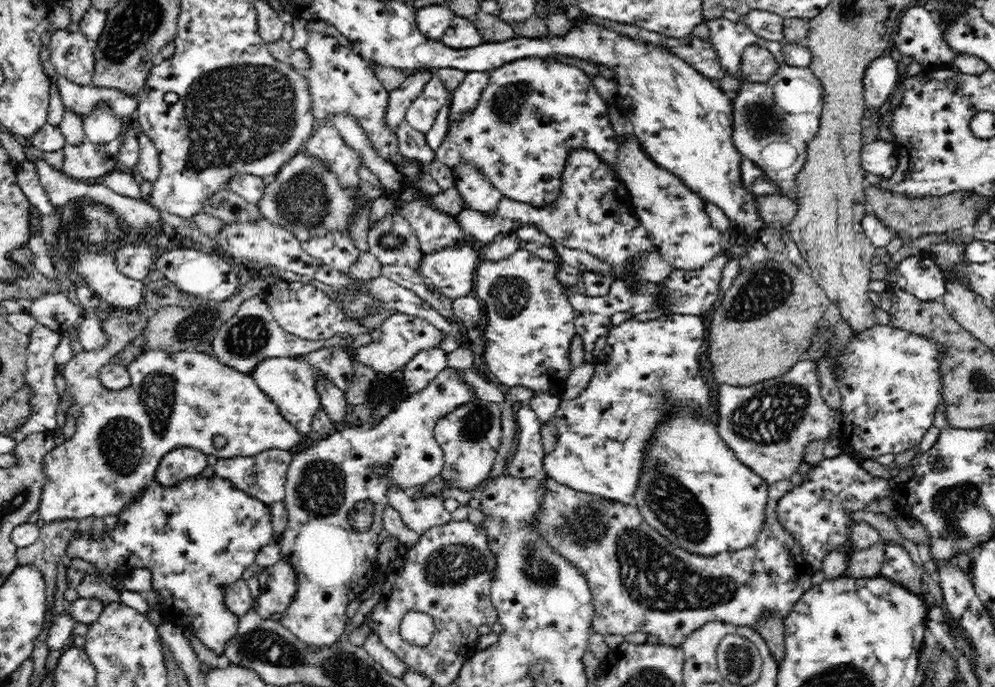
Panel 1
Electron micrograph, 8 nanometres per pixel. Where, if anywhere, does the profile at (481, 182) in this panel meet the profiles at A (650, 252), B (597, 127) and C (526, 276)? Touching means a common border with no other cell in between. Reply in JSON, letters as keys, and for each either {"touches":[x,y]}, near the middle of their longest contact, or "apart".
{"A":{"touches":[482,213]},"B":{"touches":[481,174]},"C":"apart"}

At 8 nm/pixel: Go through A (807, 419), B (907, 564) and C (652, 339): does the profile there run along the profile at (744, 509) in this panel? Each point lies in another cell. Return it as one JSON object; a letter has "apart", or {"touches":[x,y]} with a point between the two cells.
{"A":{"touches":[741,460]},"B":"apart","C":{"touches":[653,431]}}

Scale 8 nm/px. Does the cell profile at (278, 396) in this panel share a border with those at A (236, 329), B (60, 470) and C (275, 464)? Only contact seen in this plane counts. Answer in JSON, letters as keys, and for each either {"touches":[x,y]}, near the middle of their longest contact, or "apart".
{"A":{"touches":[269,357]},"B":{"touches":[275,404]},"C":"apart"}

